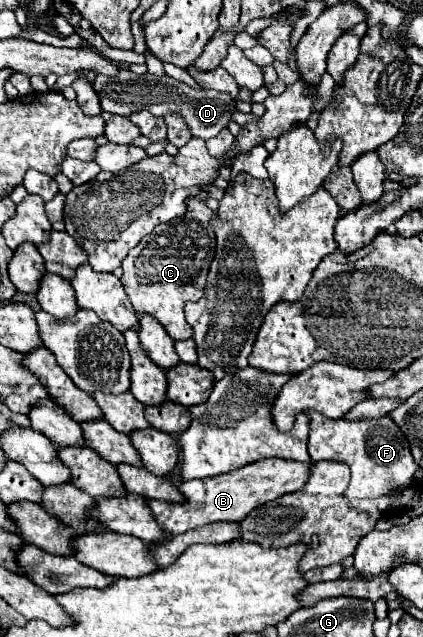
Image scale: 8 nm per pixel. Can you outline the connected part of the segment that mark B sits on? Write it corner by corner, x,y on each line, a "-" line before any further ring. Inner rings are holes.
265,458
265,460
257,460
253,464
247,464
235,472
229,472
229,474
183,482
179,486
179,490
187,498
183,504
149,500
149,506
155,514
155,520
159,522
159,526
163,530
169,530
171,534
183,534
187,530
207,526
213,522
241,522
257,506
267,504
283,494
297,492
299,488
303,488
309,474
311,474
311,462

